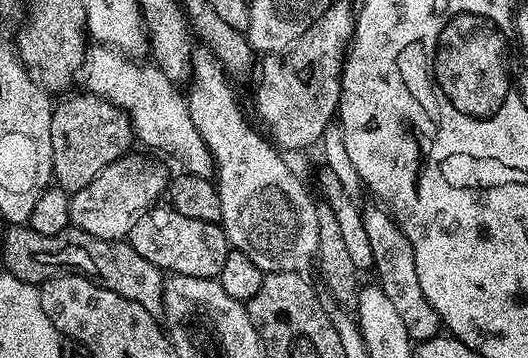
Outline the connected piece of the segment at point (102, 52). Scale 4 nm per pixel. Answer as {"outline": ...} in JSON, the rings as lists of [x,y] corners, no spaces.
{"outline":[[[90,48],[83,70],[84,87],[92,96],[117,105],[127,114],[138,142],[174,153],[181,160],[181,169],[196,177],[212,178],[215,173],[213,153],[207,147],[203,135],[195,127],[189,114],[189,102],[184,92],[180,93],[173,84],[174,78],[158,69],[156,64],[140,65],[140,60],[118,52],[114,48]]]}

